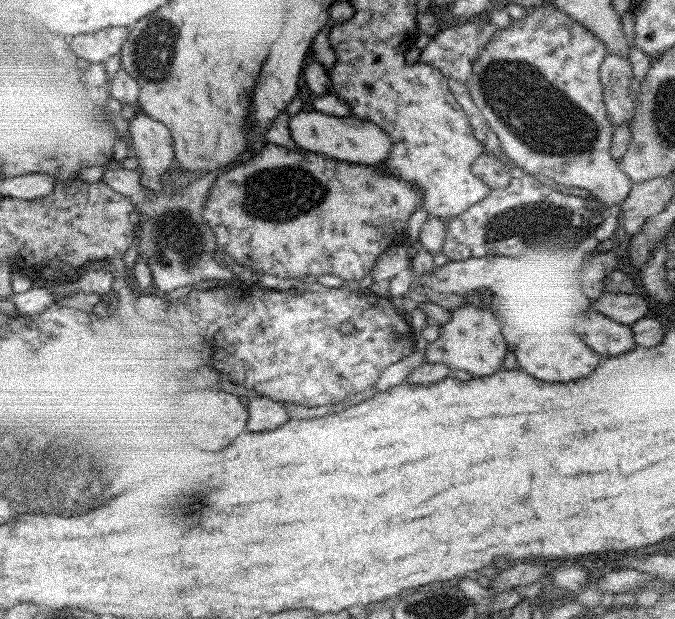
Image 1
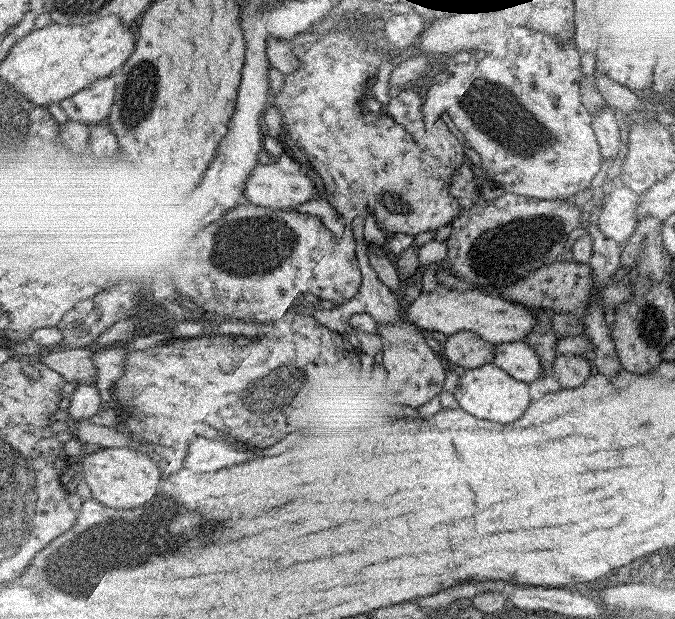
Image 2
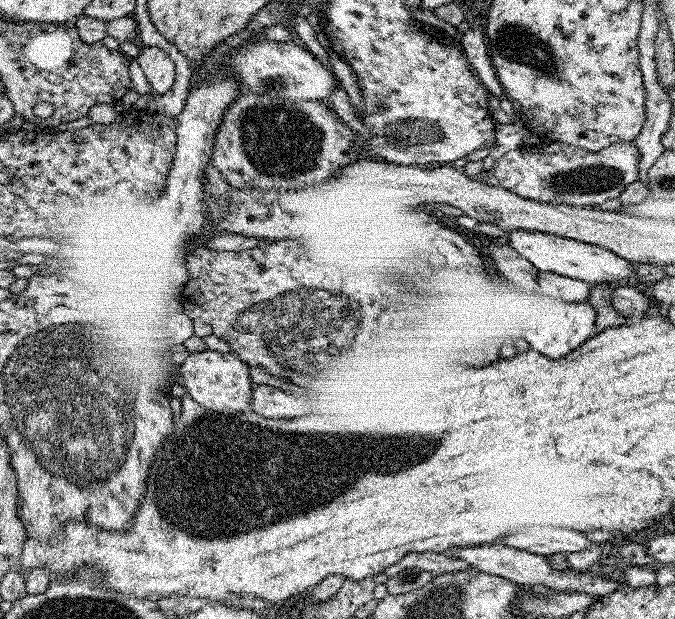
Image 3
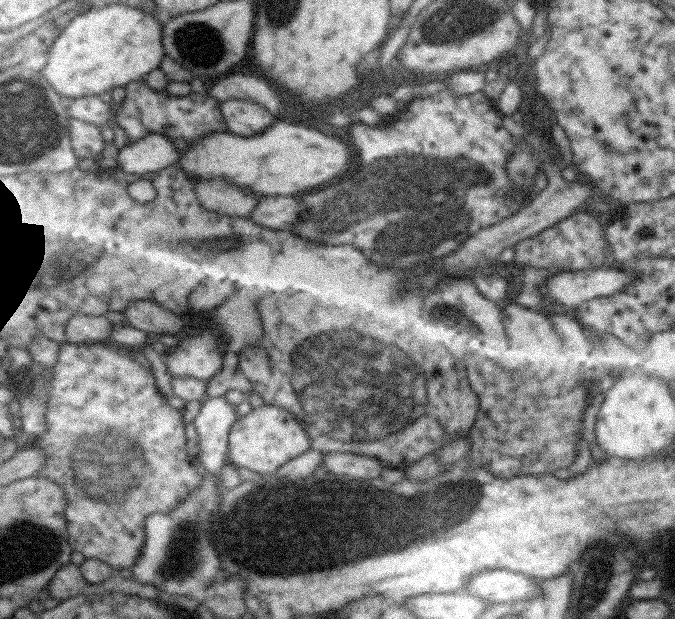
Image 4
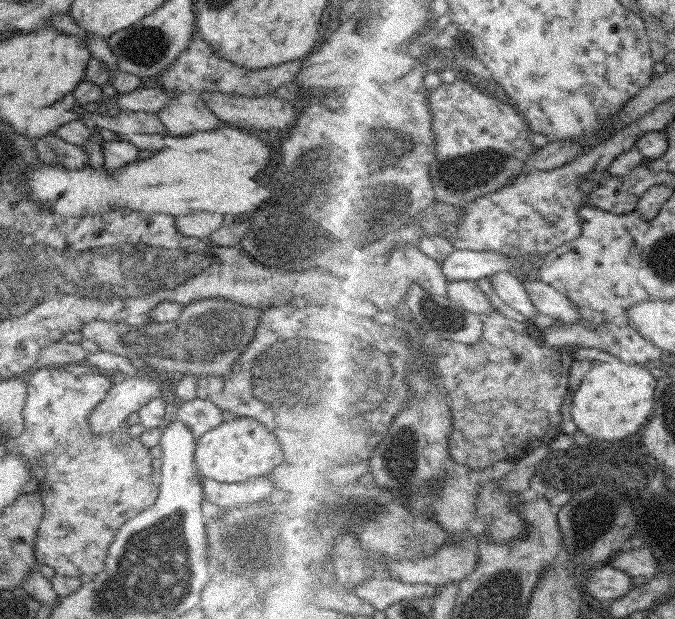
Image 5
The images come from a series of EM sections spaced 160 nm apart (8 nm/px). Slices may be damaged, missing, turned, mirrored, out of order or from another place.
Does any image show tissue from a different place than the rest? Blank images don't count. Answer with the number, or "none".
none

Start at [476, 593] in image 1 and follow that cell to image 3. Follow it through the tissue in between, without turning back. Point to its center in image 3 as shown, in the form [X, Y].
[435, 563]

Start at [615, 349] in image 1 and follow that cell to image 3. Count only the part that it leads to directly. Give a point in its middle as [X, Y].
[563, 288]

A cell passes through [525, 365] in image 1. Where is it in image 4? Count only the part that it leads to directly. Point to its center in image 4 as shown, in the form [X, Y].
[640, 417]

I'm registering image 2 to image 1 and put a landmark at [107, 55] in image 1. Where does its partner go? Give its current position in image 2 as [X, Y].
[89, 111]

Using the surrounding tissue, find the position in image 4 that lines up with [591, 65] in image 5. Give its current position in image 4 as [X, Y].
[647, 98]

